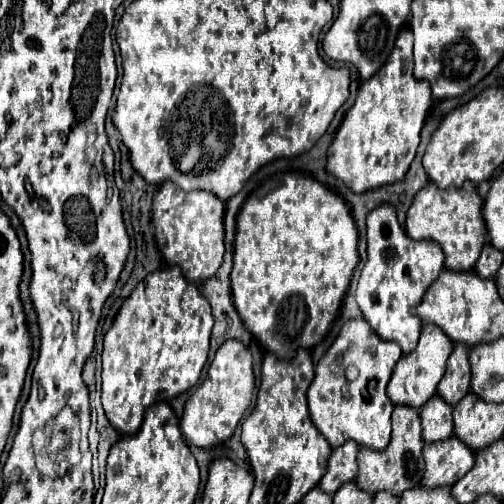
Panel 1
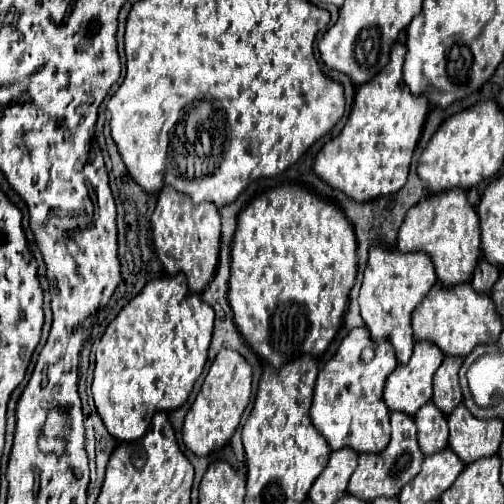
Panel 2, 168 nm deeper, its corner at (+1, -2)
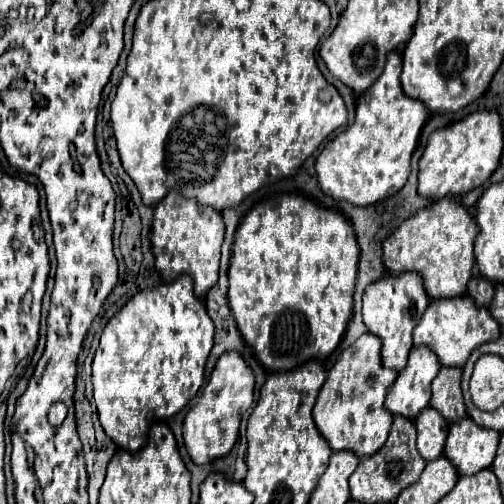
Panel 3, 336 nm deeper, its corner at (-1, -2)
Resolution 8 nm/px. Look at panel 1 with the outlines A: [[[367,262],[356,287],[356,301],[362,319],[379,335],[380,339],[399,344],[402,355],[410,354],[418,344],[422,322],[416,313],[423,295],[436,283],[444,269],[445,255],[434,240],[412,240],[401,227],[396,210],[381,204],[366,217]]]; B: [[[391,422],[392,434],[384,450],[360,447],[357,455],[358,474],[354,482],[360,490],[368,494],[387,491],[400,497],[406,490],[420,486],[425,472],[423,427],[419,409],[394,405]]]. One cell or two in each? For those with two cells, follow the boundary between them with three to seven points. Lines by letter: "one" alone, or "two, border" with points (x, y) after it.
A: one
B: one

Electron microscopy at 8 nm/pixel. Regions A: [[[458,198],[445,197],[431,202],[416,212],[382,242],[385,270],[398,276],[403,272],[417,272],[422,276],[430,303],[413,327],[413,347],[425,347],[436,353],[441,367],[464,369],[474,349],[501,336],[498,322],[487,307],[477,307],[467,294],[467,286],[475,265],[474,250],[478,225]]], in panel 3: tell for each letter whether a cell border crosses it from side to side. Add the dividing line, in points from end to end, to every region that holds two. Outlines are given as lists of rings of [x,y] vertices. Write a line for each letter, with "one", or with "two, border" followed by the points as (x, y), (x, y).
A: two, border (466, 292), (464, 295), (431, 300)

